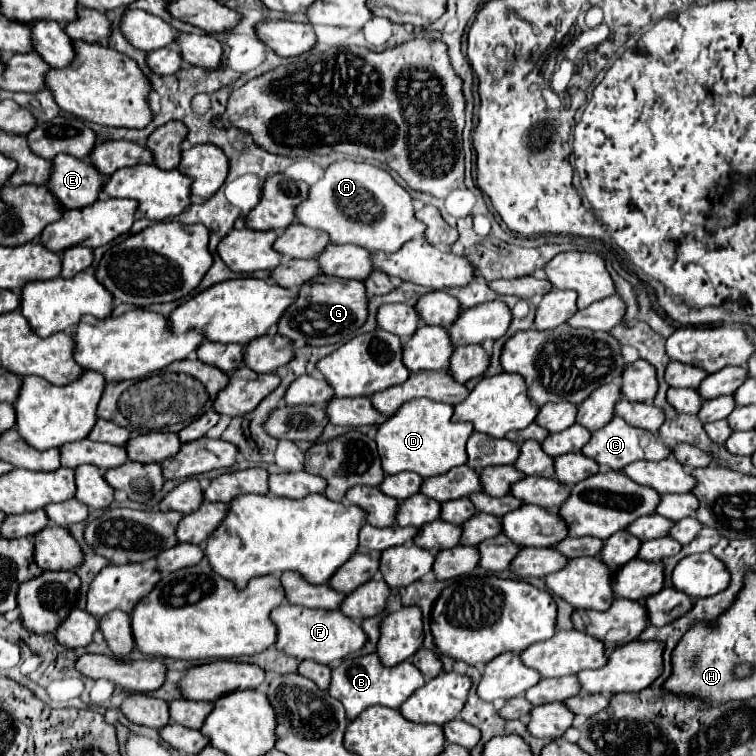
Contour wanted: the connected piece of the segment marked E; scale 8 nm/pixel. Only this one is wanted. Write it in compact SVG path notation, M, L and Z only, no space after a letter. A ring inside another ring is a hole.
M69 154L53 158L51 178L47 190L59 200L63 208L81 208L97 200L103 180L87 160L77 160Z

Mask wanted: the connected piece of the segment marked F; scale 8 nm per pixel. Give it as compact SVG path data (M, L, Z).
M281 604L271 612L269 618L277 626L275 648L297 660L315 660L329 666L333 660L341 660L347 654L361 650L367 640L361 626L341 610L311 610L293 604Z

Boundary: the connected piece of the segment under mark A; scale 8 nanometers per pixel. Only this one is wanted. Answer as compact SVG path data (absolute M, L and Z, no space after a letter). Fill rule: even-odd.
M339 160L325 168L323 178L309 188L309 198L297 206L295 220L325 230L333 244L357 244L371 252L397 252L405 242L425 232L425 224L415 218L409 192L389 172L353 160Z

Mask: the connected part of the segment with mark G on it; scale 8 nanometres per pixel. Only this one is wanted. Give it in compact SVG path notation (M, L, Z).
M325 276L325 282L315 278L299 288L297 300L285 310L281 322L277 322L277 334L311 346L337 344L353 338L355 330L363 326L367 318L367 292L361 280L341 280L337 276Z

